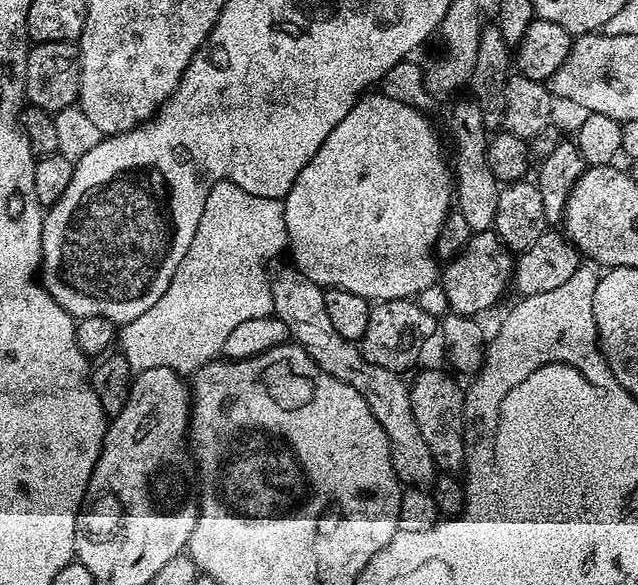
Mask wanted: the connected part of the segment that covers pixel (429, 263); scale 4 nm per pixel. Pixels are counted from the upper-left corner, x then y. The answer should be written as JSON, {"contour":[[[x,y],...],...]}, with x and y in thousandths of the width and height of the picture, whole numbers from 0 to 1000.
{"contour":[[[574,159],[553,178],[553,185],[519,221],[513,241],[500,248],[500,262],[475,282],[475,296],[462,303],[462,316],[445,337],[447,383],[450,385],[451,434],[459,434],[458,455],[467,456],[481,474],[505,494],[530,491],[544,494],[544,501],[563,501],[563,508],[580,515],[599,511],[647,511],[655,499],[680,489],[688,477],[688,450],[682,441],[680,422],[691,395],[699,385],[699,374],[707,362],[707,342],[712,338],[712,308],[707,304],[707,279],[697,274],[697,258],[691,253],[691,238],[682,219],[672,212],[665,188],[638,179],[624,169],[614,169],[596,159]]]}

